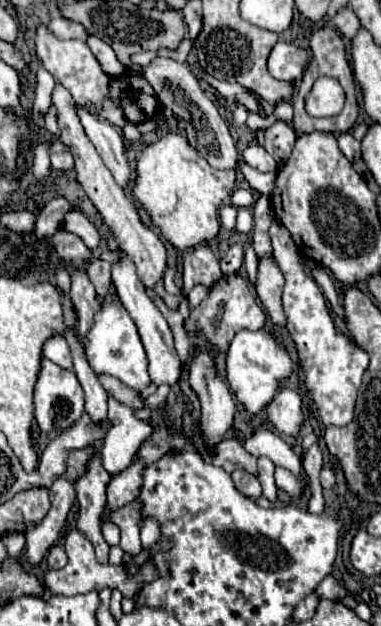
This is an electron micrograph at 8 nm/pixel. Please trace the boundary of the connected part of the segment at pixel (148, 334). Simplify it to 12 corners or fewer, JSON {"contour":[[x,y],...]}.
{"contour":[[112,266],[132,316],[152,384],[178,386],[182,362],[164,314],[148,298],[136,266]]}

